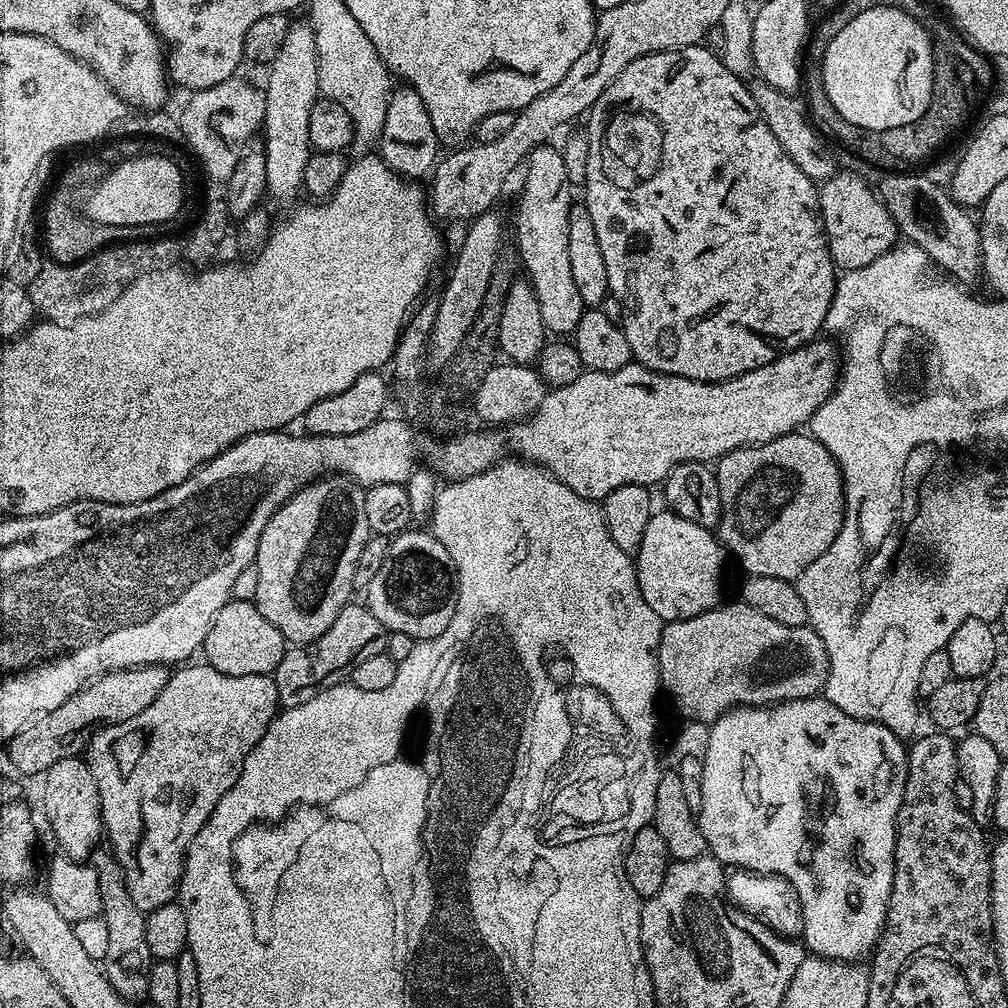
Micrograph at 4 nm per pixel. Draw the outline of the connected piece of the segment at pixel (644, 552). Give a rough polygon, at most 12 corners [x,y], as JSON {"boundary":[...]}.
{"boundary":[[653,511],[634,554],[664,622],[722,600],[713,529]]}

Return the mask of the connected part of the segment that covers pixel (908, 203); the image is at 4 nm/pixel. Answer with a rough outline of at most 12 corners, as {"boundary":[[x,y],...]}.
{"boundary":[[930,177],[878,183],[899,235],[953,281],[979,281],[977,217]]}

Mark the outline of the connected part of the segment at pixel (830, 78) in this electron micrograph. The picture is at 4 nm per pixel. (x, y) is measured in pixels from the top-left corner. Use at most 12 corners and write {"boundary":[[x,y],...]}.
{"boundary":[[864,8],[826,46],[826,98],[878,132],[921,118],[924,24]]}

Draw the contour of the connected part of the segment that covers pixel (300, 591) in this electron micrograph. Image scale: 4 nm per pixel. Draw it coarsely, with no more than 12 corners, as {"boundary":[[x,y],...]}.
{"boundary":[[355,480],[294,493],[256,543],[254,603],[308,644],[353,599]]}

